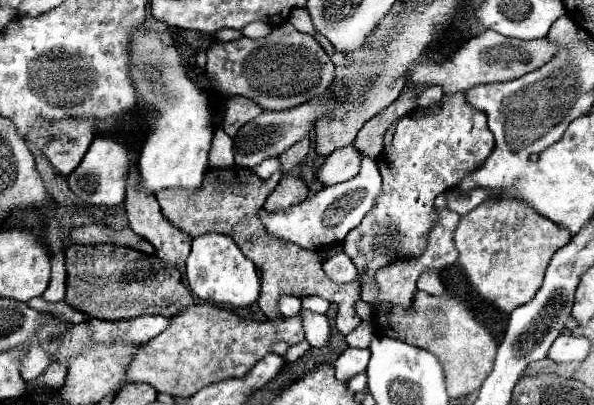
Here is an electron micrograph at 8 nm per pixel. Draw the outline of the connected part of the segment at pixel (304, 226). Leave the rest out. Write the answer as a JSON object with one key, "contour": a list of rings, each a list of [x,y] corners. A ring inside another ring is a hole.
{"contour":[[[363,157],[359,175],[349,181],[337,183],[335,187],[325,187],[313,197],[307,197],[303,203],[293,205],[285,211],[267,213],[261,209],[260,220],[272,236],[291,241],[303,249],[323,249],[327,245],[343,243],[345,235],[355,229],[361,219],[369,213],[375,199],[381,193],[381,175],[375,159]]]}

